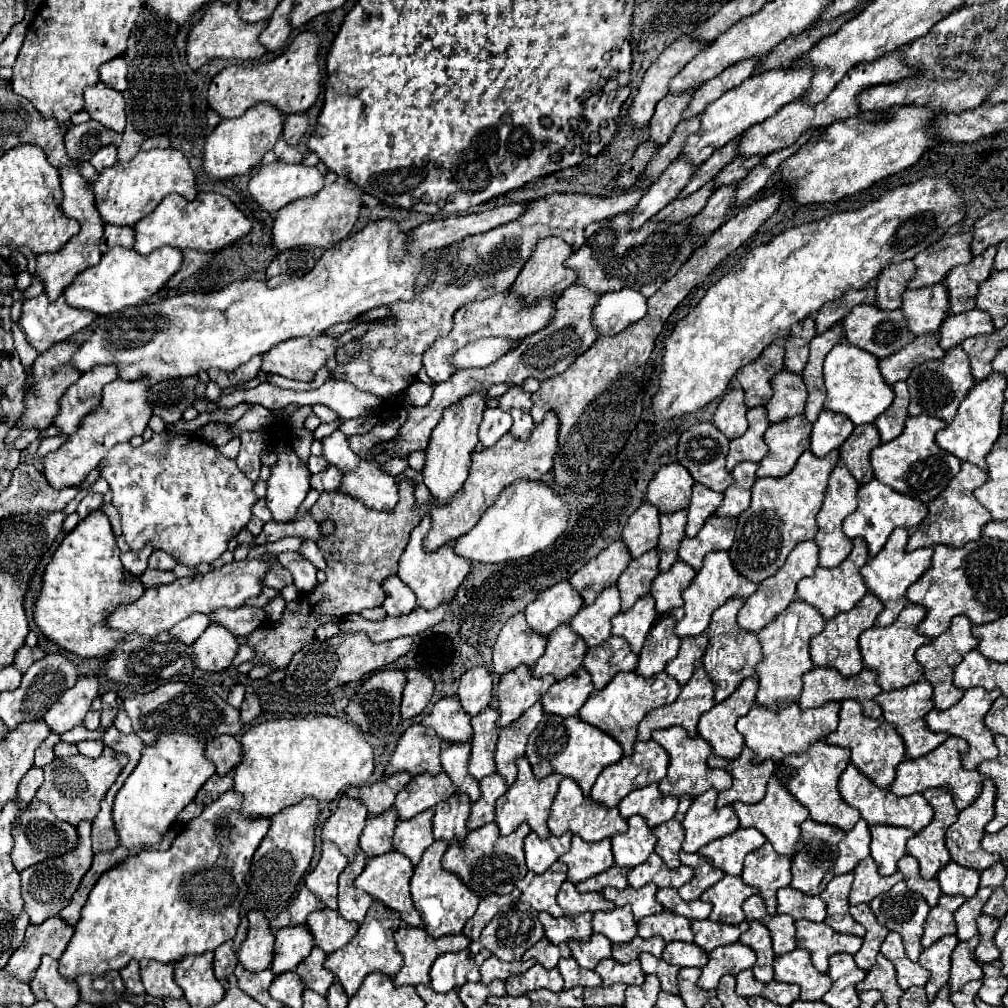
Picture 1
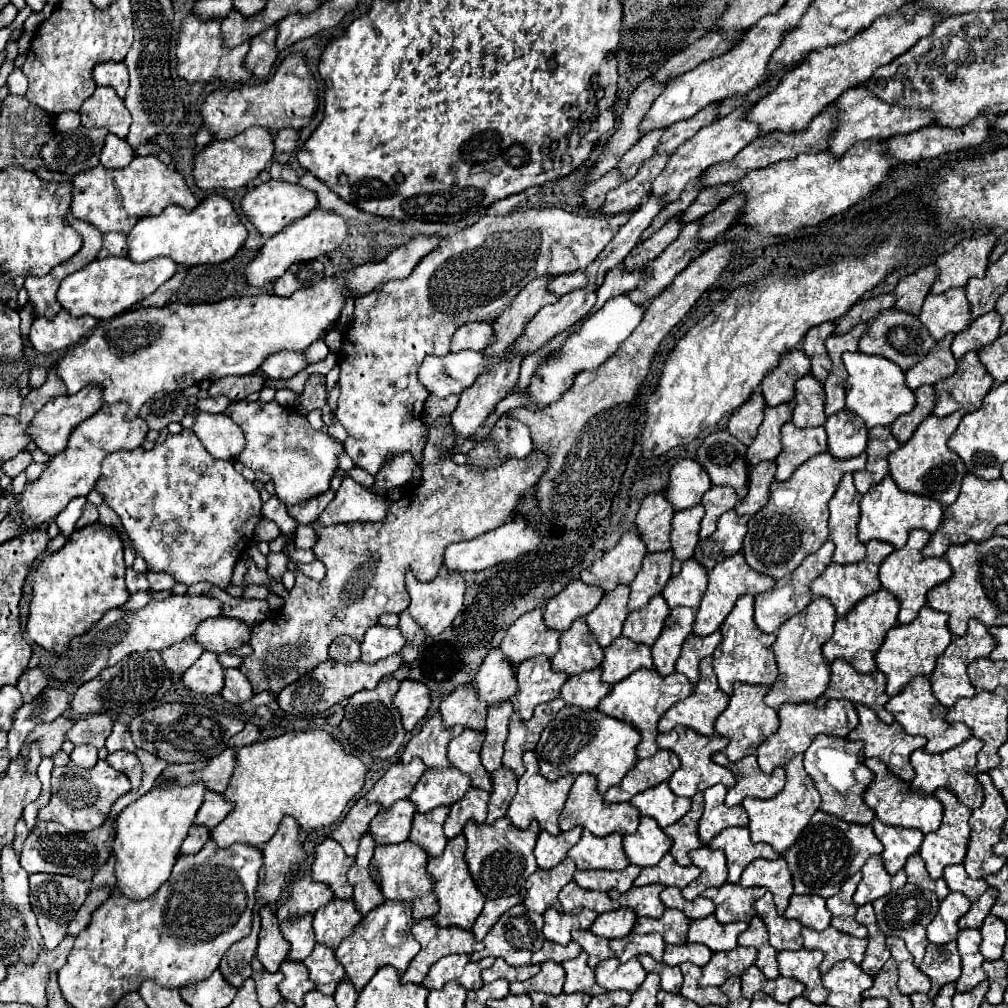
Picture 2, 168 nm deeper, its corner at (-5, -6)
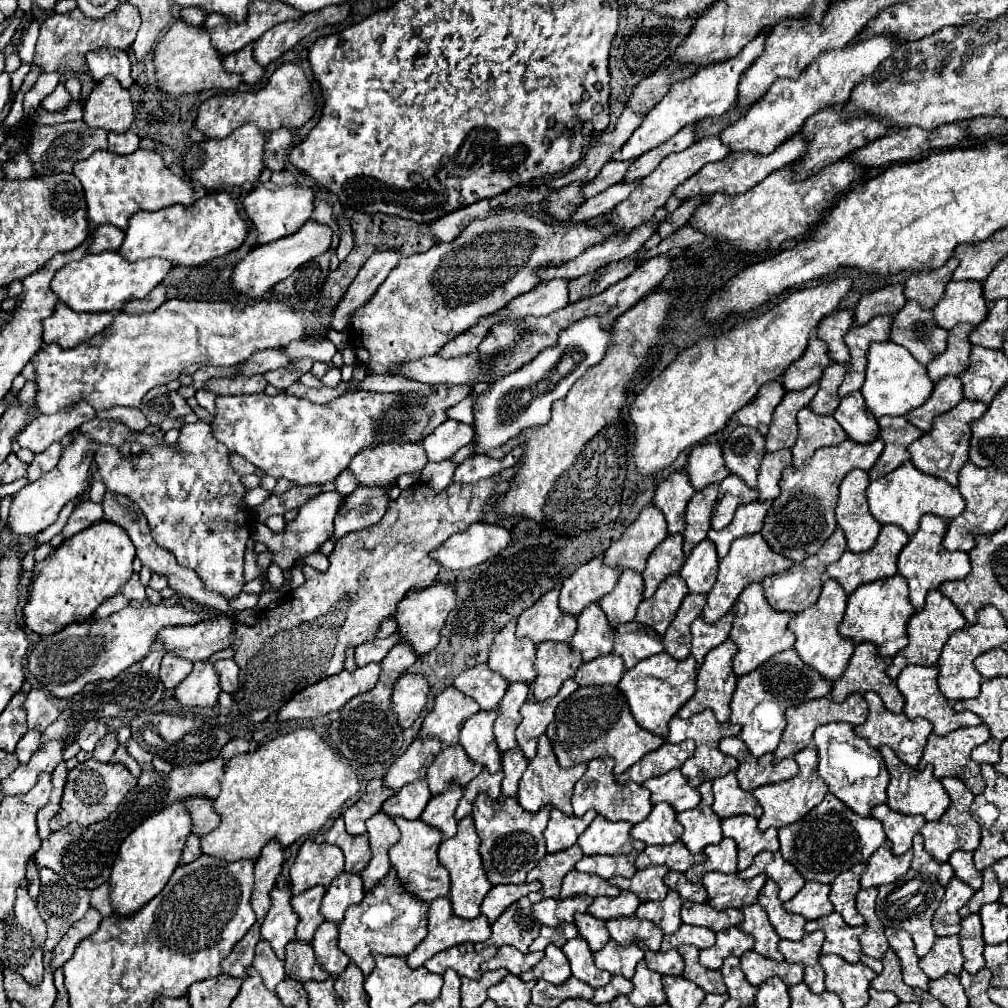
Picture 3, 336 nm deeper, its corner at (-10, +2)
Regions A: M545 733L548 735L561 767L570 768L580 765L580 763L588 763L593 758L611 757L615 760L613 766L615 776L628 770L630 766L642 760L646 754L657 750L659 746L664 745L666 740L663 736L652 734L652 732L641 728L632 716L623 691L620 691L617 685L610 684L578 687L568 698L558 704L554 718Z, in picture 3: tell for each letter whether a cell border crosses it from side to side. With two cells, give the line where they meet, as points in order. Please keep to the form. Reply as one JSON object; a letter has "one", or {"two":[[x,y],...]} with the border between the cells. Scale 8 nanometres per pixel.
{"A":"one"}

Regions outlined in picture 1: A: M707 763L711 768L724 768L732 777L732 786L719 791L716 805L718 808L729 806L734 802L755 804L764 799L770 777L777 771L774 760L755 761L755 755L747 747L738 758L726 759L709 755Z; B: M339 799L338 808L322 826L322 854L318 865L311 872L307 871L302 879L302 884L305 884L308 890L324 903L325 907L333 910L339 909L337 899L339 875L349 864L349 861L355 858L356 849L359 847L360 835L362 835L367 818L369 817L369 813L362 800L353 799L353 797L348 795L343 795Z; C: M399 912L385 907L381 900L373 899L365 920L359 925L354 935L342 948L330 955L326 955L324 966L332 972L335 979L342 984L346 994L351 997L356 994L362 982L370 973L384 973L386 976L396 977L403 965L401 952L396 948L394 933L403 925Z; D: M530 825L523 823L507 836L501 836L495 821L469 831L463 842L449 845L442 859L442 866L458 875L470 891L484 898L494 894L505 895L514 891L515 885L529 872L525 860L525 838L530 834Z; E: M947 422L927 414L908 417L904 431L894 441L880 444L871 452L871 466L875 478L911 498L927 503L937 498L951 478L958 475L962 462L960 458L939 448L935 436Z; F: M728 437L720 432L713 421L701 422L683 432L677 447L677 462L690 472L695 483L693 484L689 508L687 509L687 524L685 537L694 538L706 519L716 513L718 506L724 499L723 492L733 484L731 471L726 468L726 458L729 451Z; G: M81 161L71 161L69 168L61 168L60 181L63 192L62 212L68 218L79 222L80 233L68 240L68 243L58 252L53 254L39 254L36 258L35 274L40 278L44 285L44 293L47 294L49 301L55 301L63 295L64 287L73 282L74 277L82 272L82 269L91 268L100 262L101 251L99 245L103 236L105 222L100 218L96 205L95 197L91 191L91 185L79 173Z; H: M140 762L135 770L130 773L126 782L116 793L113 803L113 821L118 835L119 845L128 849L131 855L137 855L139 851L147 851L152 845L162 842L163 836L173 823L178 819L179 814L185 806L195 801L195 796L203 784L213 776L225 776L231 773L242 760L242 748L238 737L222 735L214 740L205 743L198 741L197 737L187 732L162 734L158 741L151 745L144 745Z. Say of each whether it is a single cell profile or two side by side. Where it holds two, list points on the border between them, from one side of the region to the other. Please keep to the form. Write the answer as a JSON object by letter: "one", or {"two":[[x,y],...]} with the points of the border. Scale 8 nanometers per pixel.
{"A":"one","B":{"two":[[323,841],[332,841],[348,861]]},"C":"one","D":"one","E":"one","F":{"two":[[695,483],[702,483],[722,493]]},"G":"one","H":{"two":[[205,743],[204,756],[215,768],[215,773]]}}

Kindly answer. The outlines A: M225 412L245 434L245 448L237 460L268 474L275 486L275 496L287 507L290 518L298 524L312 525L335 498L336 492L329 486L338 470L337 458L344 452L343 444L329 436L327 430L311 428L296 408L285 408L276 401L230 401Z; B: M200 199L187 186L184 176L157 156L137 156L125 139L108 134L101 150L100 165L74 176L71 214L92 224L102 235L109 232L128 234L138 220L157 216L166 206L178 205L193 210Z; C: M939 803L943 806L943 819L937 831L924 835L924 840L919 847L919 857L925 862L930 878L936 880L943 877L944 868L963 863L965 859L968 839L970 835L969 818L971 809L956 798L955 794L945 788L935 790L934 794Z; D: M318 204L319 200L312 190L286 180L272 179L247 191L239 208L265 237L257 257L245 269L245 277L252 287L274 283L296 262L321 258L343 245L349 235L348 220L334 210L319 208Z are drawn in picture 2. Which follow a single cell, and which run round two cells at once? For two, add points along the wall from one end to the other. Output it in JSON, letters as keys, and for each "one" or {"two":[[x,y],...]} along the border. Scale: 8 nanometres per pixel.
{"A":{"two":[[328,489],[314,495],[301,504],[295,504],[287,509]]},"B":{"two":[[134,154],[132,160],[122,167],[107,168],[102,164],[100,165]]},"C":"one","D":{"two":[[317,207],[314,207],[308,213],[265,238]]}}

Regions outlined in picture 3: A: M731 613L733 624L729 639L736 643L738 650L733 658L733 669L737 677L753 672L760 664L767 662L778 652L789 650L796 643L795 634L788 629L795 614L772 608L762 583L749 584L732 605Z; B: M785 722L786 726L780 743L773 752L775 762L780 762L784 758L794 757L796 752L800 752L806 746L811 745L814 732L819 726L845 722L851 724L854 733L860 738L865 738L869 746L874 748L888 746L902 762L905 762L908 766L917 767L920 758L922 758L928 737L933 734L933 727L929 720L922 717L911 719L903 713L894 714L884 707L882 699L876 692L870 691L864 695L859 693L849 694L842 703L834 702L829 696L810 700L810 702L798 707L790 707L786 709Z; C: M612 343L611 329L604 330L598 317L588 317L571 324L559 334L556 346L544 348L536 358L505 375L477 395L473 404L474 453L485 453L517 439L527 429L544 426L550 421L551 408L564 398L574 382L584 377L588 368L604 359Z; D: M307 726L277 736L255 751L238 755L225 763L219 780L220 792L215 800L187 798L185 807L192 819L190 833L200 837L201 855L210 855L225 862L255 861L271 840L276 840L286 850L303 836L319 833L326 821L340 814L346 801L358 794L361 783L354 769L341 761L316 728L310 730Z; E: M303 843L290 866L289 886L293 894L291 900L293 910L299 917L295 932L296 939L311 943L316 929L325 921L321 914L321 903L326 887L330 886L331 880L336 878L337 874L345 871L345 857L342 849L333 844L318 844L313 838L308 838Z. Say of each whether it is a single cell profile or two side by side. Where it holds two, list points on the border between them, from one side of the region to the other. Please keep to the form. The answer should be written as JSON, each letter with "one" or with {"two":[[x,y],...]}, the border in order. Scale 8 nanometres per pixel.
{"A":"one","B":{"two":[[863,695],[866,705],[866,718],[861,724],[853,727]]},"C":"one","D":{"two":[[213,801],[211,808],[218,816],[219,823],[200,837]]},"E":{"two":[[325,887],[321,884],[313,885],[293,896]]}}

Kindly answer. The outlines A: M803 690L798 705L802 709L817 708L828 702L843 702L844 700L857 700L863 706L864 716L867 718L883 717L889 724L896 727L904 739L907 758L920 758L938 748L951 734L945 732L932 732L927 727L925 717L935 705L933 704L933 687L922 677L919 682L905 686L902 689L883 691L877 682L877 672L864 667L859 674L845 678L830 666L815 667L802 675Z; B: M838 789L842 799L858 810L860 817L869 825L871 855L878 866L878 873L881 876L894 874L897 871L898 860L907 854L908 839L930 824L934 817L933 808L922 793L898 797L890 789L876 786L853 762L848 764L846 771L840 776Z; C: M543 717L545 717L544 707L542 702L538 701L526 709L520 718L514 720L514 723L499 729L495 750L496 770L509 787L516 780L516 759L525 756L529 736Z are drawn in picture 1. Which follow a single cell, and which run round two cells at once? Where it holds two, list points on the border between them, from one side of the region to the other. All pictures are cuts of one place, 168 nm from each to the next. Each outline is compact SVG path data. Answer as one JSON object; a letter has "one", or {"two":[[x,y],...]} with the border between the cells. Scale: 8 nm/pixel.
{"A":{"two":[[883,691],[874,698],[881,709],[882,716]]},"B":{"two":[[869,826],[876,823],[886,823],[908,827],[915,832]]},"C":"one"}

